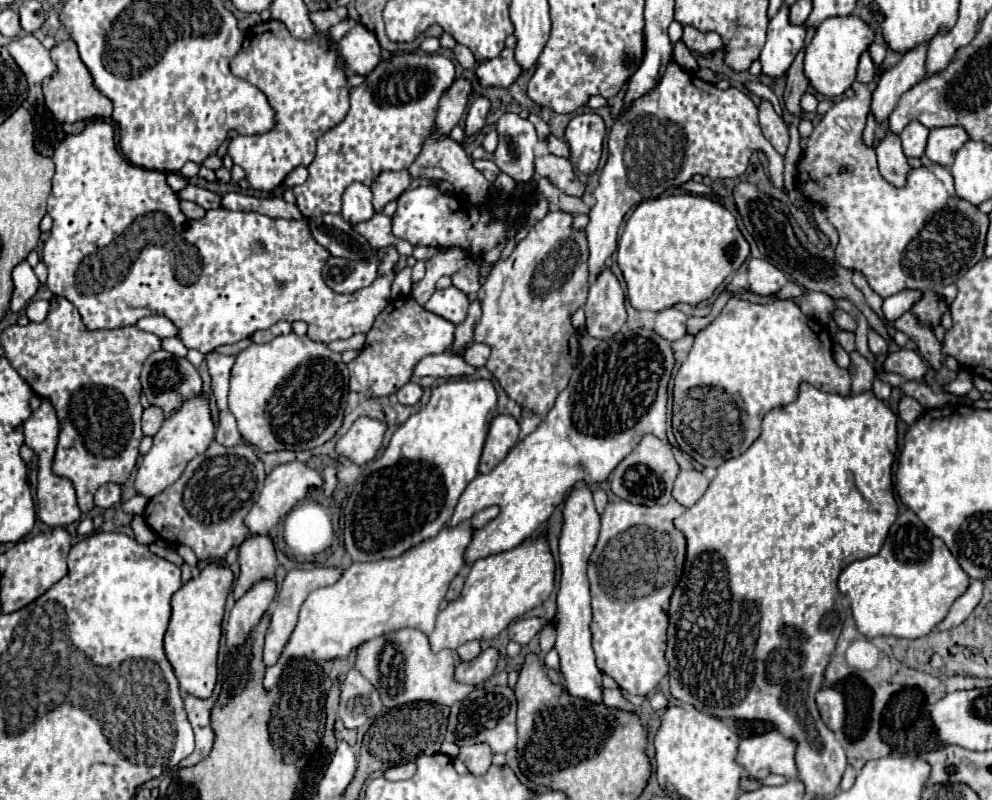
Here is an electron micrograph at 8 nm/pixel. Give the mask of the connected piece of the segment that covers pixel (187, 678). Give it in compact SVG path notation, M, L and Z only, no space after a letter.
M209 563L197 577L183 583L171 597L171 621L165 633L165 653L179 685L195 697L209 697L217 681L217 649L221 639L221 621L225 601L233 585L233 571L221 563Z

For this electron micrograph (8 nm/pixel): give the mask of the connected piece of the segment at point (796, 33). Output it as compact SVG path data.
M783 5L781 11L769 21L767 41L759 55L763 75L769 79L783 77L803 45L805 29L801 25L789 23L789 7Z

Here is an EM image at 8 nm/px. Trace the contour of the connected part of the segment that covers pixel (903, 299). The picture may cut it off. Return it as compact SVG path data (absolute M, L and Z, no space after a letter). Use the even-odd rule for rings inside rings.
M899 291L883 301L883 313L889 323L893 323L897 317L907 313L911 305L921 297L921 291Z

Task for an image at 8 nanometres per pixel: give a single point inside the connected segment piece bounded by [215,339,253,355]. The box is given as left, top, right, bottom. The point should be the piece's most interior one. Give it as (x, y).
(233, 349)

